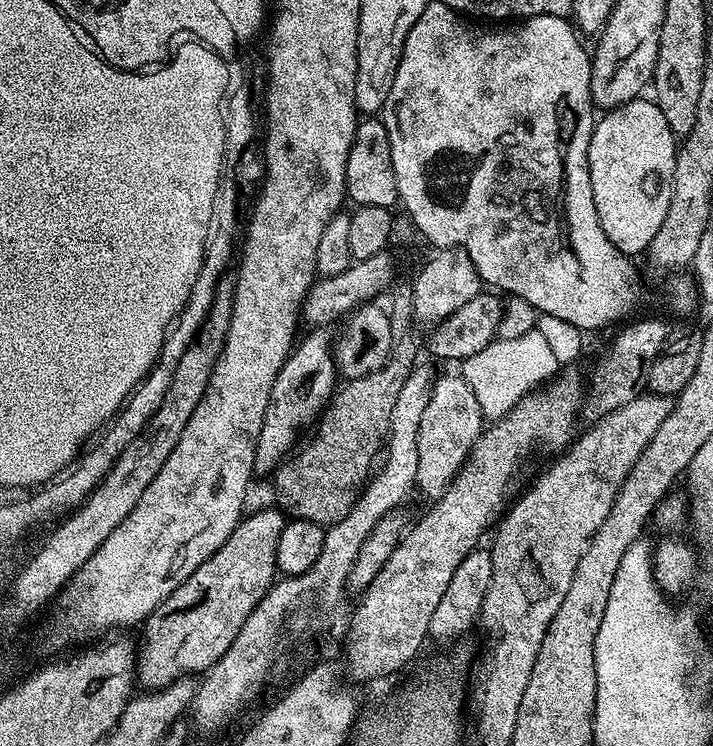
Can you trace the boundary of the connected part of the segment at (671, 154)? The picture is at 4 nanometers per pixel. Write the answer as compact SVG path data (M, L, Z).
M637 98L617 108L607 109L604 116L595 121L588 165L590 166L590 186L594 190L594 206L598 210L598 222L606 230L606 238L629 258L647 253L654 234L658 234L662 221L666 219L666 210L670 210L672 179L678 151L678 138L670 130L670 122L662 115L655 99Z

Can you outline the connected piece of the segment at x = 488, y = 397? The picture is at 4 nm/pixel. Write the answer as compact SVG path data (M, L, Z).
M532 329L521 337L493 340L485 350L464 360L460 368L460 375L472 388L483 417L497 420L513 409L524 396L553 379L559 373L560 365L546 338L540 331Z

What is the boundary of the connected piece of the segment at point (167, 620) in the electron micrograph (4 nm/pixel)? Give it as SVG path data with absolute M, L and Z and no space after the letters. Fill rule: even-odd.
M279 507L264 508L261 512L245 515L238 527L226 538L226 542L170 598L166 598L151 612L142 625L144 637L138 640L138 655L136 666L138 669L138 684L141 689L155 690L173 684L176 680L191 677L191 672L207 673L230 650L234 638L242 630L246 618L262 602L263 598L278 579L276 566L276 551L278 550L278 538L282 534L286 523L286 516Z

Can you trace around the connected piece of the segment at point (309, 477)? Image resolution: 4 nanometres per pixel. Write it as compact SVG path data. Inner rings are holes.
M393 283L386 298L392 331L392 352L389 360L374 374L347 381L333 395L319 419L315 429L316 437L304 449L301 447L287 462L281 463L274 473L279 507L289 517L318 522L325 526L336 524L346 518L373 475L374 465L388 439L390 414L394 414L394 402L402 390L402 382L406 382L406 378L410 378L412 371L418 367L416 340L412 337L416 311L412 301L411 283Z

